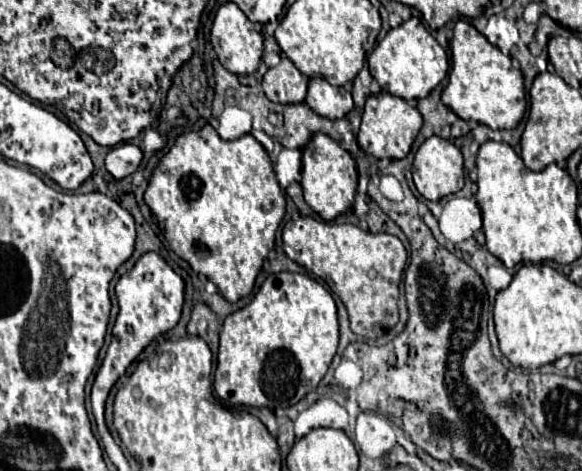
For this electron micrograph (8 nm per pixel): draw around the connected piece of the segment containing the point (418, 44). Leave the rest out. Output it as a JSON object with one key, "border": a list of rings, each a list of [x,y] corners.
{"border":[[[409,18],[397,28],[391,28],[387,36],[369,54],[367,62],[371,76],[379,82],[379,86],[403,100],[425,98],[447,76],[449,70],[449,60],[445,50],[427,32],[427,28],[421,24],[419,18]]]}

